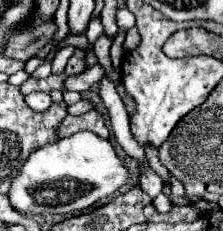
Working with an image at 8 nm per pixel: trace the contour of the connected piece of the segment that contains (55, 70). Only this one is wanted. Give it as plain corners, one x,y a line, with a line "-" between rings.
67,46
57,53
52,63
52,74
60,74
64,71
68,59
73,55
75,50
76,47

